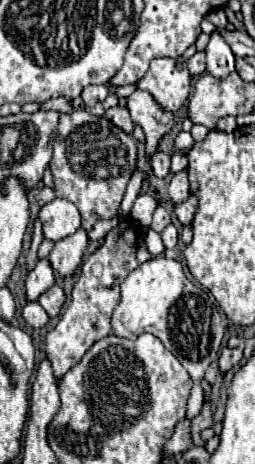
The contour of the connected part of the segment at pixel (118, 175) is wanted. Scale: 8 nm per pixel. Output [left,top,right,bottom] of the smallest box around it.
[50,109,136,231]

